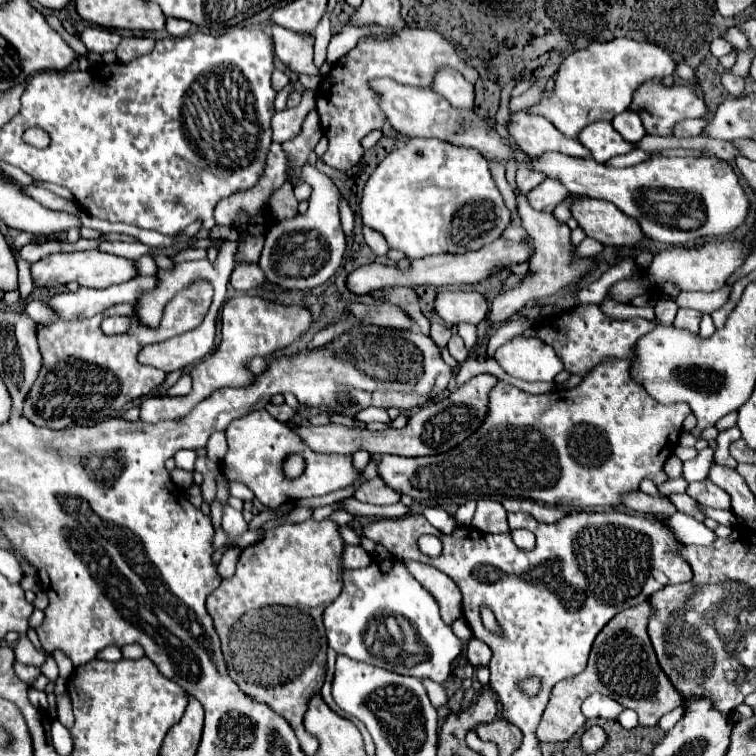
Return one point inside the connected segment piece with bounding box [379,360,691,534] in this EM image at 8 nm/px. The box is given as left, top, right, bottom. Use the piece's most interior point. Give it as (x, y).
(590, 445)

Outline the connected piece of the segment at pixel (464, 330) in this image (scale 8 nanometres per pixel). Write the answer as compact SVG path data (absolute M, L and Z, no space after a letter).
M459 324L459 336L465 340L465 346L469 350L477 344L477 328L473 324Z

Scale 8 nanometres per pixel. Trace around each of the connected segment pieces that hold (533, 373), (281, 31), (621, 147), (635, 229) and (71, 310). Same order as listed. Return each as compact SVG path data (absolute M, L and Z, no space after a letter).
M515 336L497 348L495 360L509 376L525 382L553 382L563 370L553 348L537 338Z
M271 26L273 46L277 58L295 74L317 76L319 68L313 64L313 42L315 34L293 34L293 30L285 30L283 26Z
M595 122L591 126L587 126L581 134L581 144L591 150L591 156L597 162L607 162L615 156L623 156L629 154L631 150L635 150L637 146L633 142L627 142L619 136L619 132L613 130L611 122Z
M569 196L571 216L579 222L587 236L605 246L641 246L645 234L637 222L625 216L617 206L605 200L585 196Z
M135 276L129 282L115 284L109 288L79 288L75 292L59 292L49 298L49 306L59 314L61 320L81 320L91 318L109 306L129 302L137 304L143 292L155 290L157 278Z

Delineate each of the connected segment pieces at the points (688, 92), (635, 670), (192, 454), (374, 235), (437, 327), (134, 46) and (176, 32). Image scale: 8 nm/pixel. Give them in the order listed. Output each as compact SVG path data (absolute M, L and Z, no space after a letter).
M649 80L643 82L635 92L633 92L633 102L629 104L629 110L637 112L645 124L647 134L659 134L667 136L671 134L671 128L685 118L701 118L707 112L705 100L689 86L683 84L673 84L673 86L663 86L659 80Z
M649 602L623 610L597 634L587 668L573 676L557 682L551 690L551 700L543 712L541 724L537 728L537 738L541 742L561 742L569 740L583 724L585 716L581 714L581 704L593 692L601 694L641 694L641 726L657 726L659 718L679 704L683 698L677 694L669 678L657 664L655 650L647 634L647 622L651 616Z
M179 450L173 458L175 458L177 468L181 468L185 472L193 472L193 466L195 466L195 460L197 460L197 452L195 450Z
M363 226L363 236L365 236L365 242L371 246L371 250L373 250L377 256L385 256L385 254L387 254L389 246L387 246L385 238L383 238L377 230L373 230L373 228L369 228L369 226Z
M431 324L430 336L435 341L435 344L440 349L443 349L447 346L449 336L452 336L452 332L445 324Z
M125 36L121 38L115 54L121 62L131 62L137 56L143 56L147 52L151 52L155 46L153 38L137 38L137 36Z
M167 18L165 30L167 30L171 36L185 36L185 34L189 34L189 30L191 30L191 22L179 20L179 18Z

